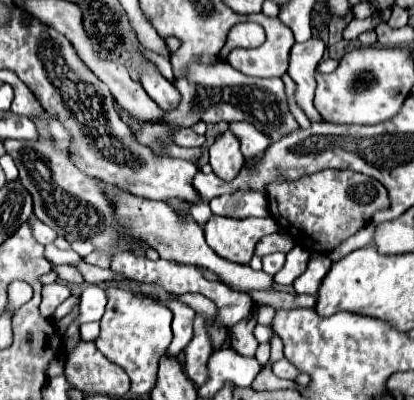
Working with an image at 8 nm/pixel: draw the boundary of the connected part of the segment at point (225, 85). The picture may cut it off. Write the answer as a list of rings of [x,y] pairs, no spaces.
[[[141,48],[141,52],[161,70],[161,74],[163,74],[171,84],[175,84],[175,88],[177,88],[179,94],[181,94],[179,106],[173,108],[173,110],[163,112],[163,116],[159,118],[159,122],[143,122],[143,120],[137,120],[137,118],[135,118],[135,122],[139,122],[139,130],[133,132],[133,136],[135,136],[135,140],[137,140],[139,144],[143,144],[143,146],[155,148],[155,146],[159,146],[159,144],[161,144],[161,146],[173,144],[173,134],[175,134],[175,130],[191,128],[191,126],[193,126],[195,122],[199,122],[199,120],[203,120],[203,122],[207,122],[207,124],[217,124],[217,122],[221,122],[221,120],[229,120],[229,122],[245,120],[245,122],[251,122],[251,124],[253,124],[257,130],[261,130],[263,134],[271,136],[273,142],[279,140],[283,134],[289,134],[291,130],[295,130],[295,128],[299,126],[299,124],[293,120],[291,112],[287,110],[287,100],[285,100],[283,80],[281,80],[281,78],[251,78],[251,76],[245,76],[245,74],[237,72],[237,70],[231,68],[227,62],[223,62],[221,66],[219,66],[219,64],[217,64],[217,66],[191,66],[187,78],[177,80],[177,78],[173,76],[169,58],[163,58],[163,56],[159,56],[159,54],[155,54],[155,52],[149,52],[149,50],[145,50],[145,48]]]

